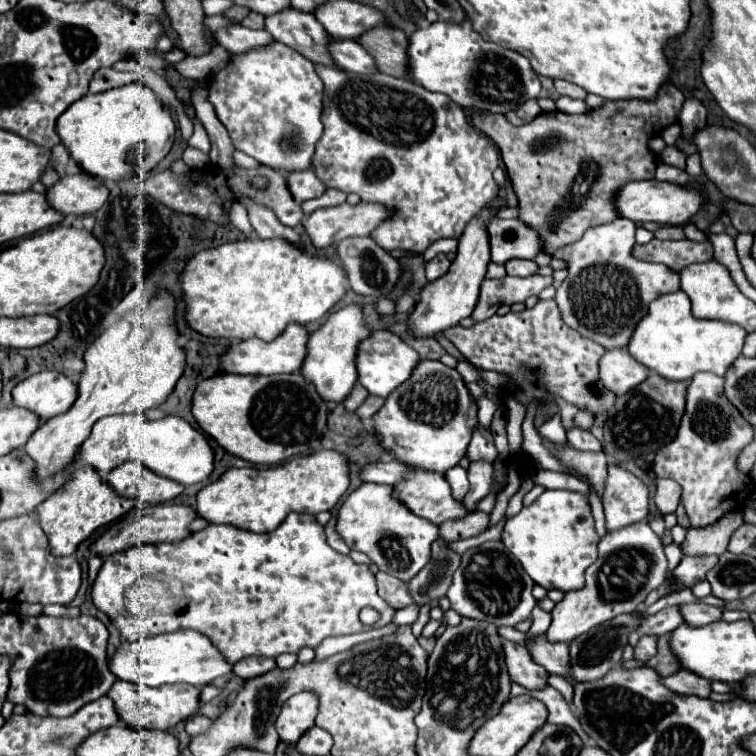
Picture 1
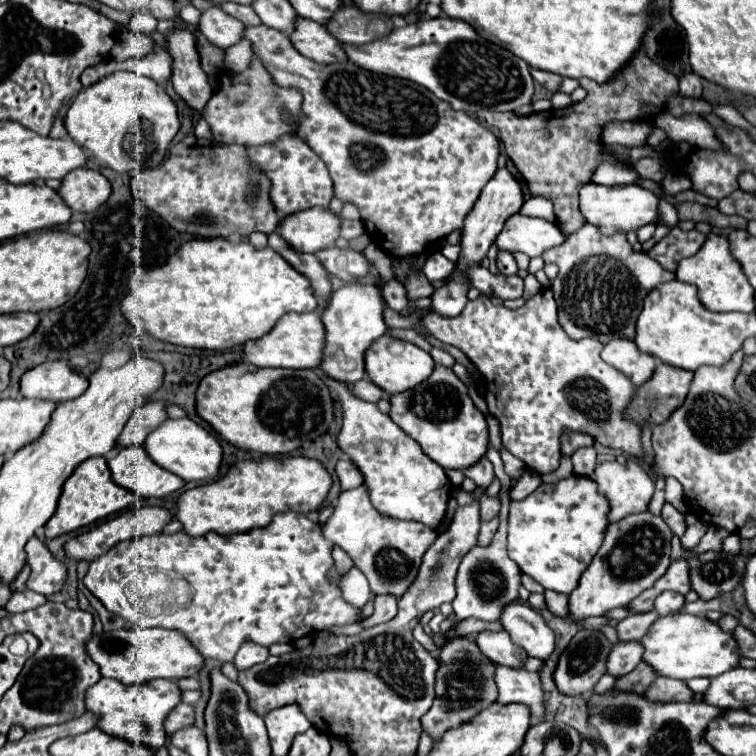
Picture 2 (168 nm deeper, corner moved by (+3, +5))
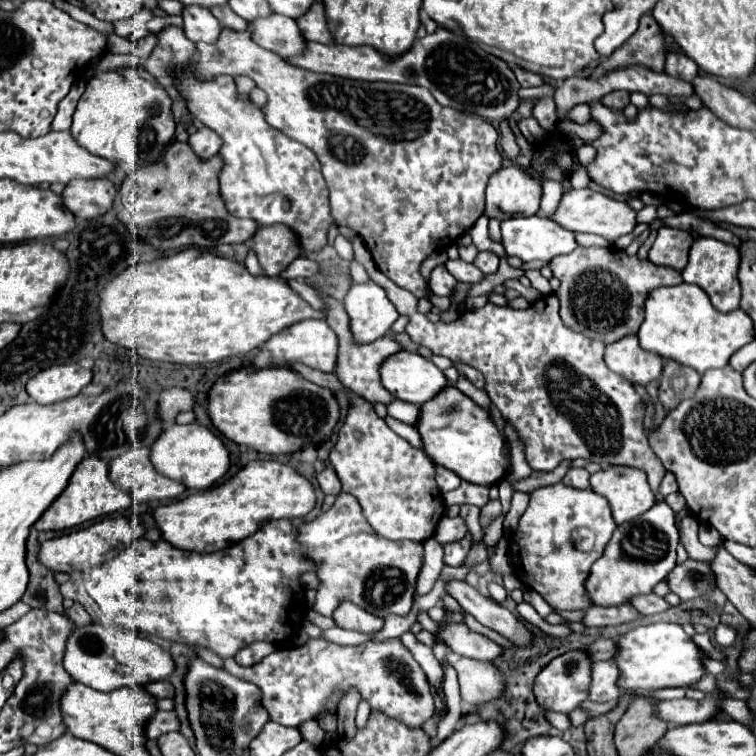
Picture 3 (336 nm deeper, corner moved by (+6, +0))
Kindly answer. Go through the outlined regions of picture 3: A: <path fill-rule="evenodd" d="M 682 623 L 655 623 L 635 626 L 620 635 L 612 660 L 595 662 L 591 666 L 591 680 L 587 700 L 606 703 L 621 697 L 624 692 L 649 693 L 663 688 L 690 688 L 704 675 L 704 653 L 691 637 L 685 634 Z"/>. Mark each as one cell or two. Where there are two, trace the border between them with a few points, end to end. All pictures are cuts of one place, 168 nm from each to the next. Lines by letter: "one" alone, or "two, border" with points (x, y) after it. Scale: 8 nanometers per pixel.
A: two, border (612, 659), (617, 670), (616, 685), (622, 692)

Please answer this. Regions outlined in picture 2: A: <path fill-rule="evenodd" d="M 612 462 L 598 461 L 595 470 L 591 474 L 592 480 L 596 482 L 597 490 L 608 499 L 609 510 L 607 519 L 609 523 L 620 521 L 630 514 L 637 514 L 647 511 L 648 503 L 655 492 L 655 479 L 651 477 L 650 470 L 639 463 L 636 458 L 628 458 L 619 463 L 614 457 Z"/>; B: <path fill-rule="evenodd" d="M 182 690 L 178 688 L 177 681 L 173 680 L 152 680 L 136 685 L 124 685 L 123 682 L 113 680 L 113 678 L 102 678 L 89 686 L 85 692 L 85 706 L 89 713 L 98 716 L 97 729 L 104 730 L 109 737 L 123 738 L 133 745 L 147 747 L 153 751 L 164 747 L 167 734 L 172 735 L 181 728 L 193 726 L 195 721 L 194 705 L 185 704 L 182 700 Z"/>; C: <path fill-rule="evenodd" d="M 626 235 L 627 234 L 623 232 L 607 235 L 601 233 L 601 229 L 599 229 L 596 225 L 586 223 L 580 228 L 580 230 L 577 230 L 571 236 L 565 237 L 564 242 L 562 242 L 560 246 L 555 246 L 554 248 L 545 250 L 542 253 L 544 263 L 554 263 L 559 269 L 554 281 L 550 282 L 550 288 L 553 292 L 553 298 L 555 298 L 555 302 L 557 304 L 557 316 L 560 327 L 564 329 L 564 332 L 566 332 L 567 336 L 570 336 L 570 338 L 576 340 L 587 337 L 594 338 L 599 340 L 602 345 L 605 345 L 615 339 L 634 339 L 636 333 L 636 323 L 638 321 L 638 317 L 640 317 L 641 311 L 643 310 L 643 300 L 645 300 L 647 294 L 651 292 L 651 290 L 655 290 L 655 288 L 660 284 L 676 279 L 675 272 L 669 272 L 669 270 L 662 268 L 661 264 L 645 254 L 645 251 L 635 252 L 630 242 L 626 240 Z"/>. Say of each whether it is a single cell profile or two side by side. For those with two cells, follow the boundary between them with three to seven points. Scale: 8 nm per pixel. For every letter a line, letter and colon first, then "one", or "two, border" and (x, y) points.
A: one
B: two, border (183, 701), (178, 703), (166, 715), (163, 728), (167, 733)
C: one

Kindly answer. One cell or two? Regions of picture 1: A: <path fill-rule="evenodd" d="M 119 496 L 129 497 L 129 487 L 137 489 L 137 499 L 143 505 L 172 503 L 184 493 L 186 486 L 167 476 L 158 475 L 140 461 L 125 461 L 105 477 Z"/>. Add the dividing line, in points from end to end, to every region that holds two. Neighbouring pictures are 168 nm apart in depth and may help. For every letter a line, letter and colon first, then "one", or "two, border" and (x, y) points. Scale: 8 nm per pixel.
A: one

